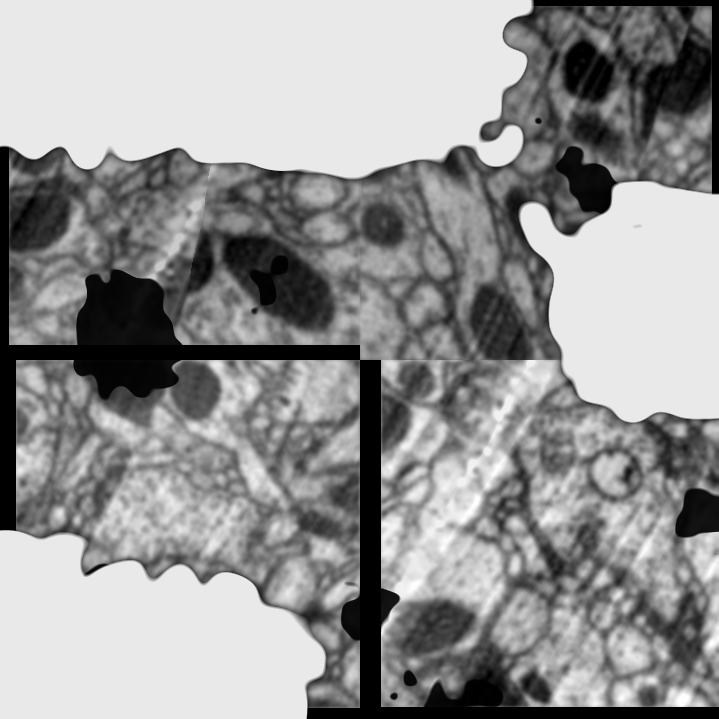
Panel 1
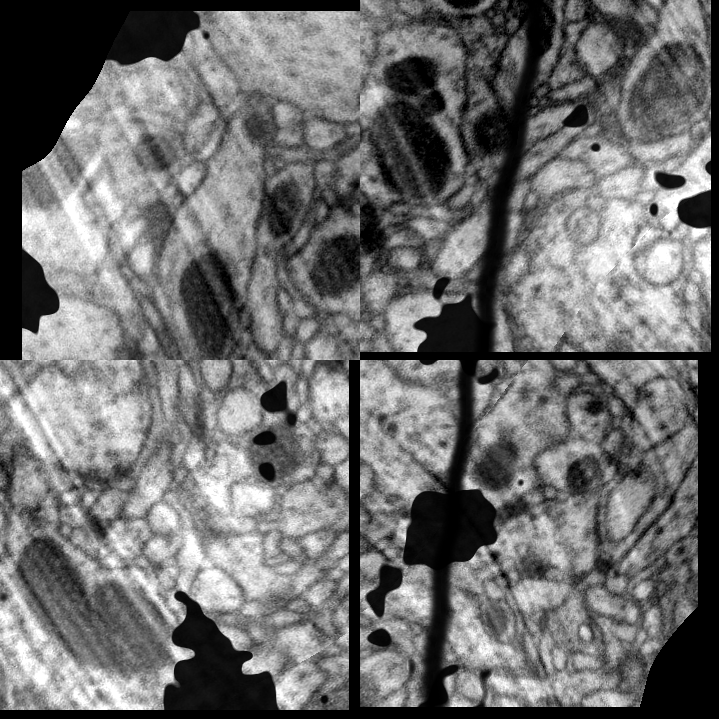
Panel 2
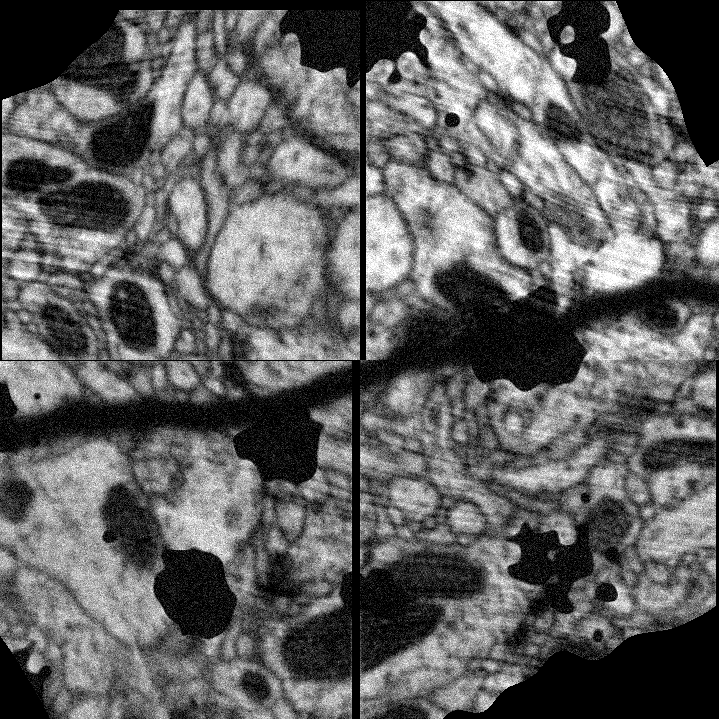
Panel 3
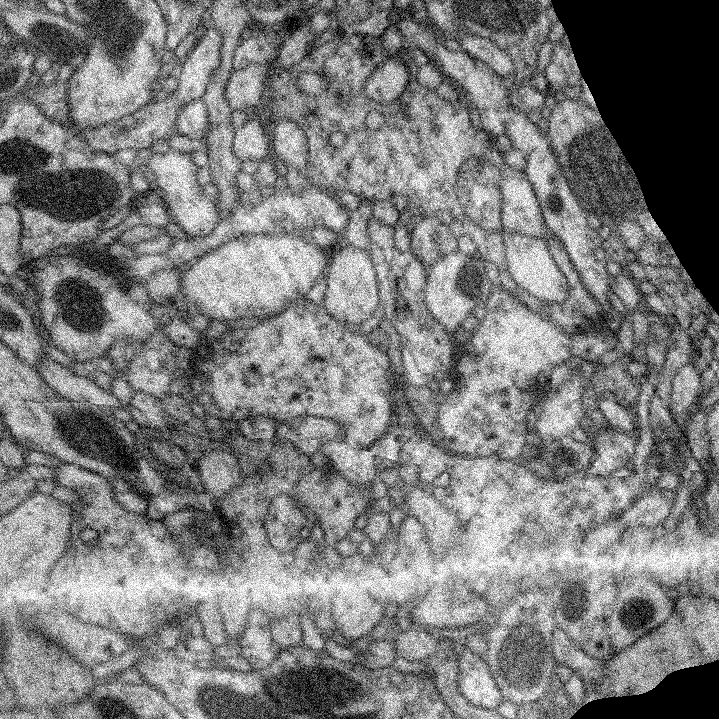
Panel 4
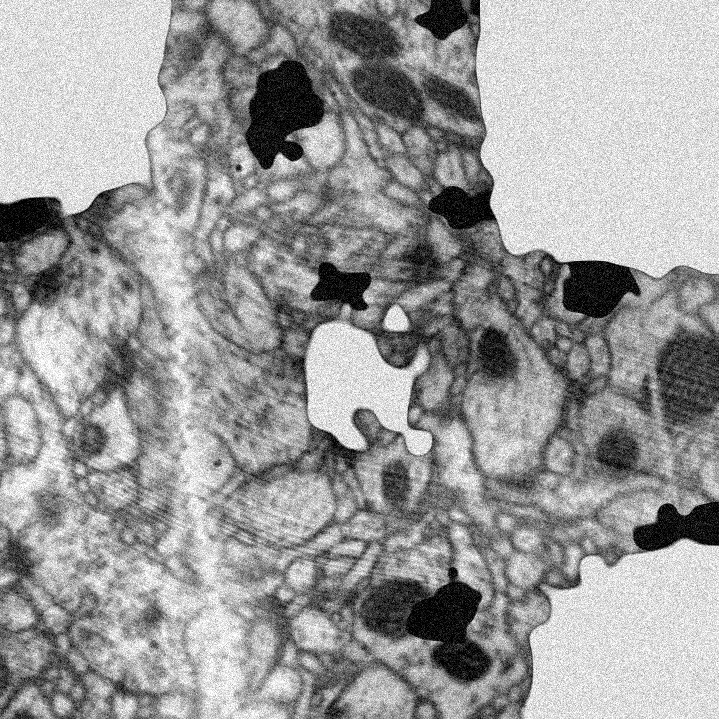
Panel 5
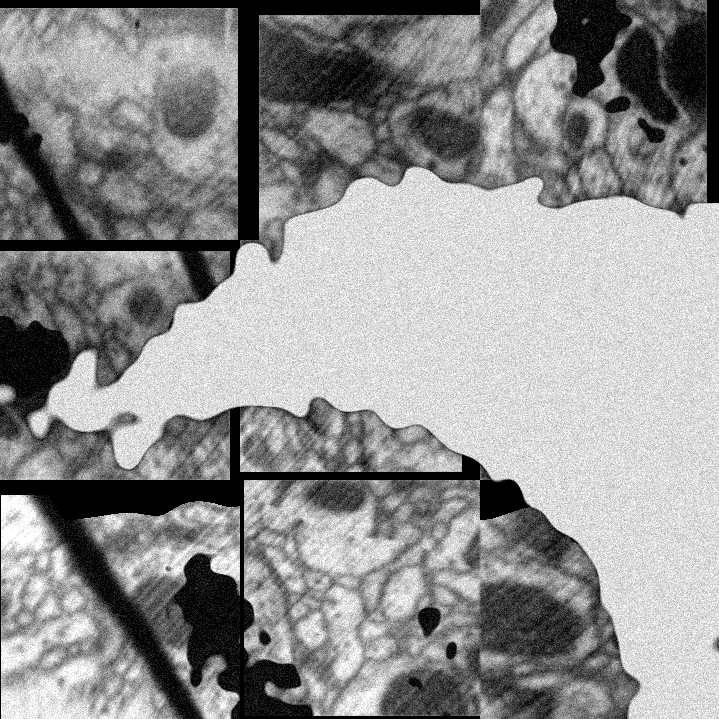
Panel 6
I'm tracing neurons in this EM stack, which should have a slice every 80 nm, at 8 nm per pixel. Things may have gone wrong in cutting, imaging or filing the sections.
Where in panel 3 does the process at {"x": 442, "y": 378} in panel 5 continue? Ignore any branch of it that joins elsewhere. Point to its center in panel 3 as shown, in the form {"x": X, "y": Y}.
{"x": 118, "y": 393}

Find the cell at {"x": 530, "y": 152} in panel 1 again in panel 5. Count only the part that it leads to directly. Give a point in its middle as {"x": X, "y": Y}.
{"x": 524, "y": 571}

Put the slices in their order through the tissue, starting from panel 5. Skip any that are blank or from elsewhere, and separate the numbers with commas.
5, 4, 2, 3, 6, 1

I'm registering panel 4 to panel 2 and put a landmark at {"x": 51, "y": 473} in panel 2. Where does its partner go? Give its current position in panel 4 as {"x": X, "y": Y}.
{"x": 156, "y": 629}

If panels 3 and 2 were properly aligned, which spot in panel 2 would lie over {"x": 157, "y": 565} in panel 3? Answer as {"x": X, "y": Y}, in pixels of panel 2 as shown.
{"x": 5, "y": 408}

